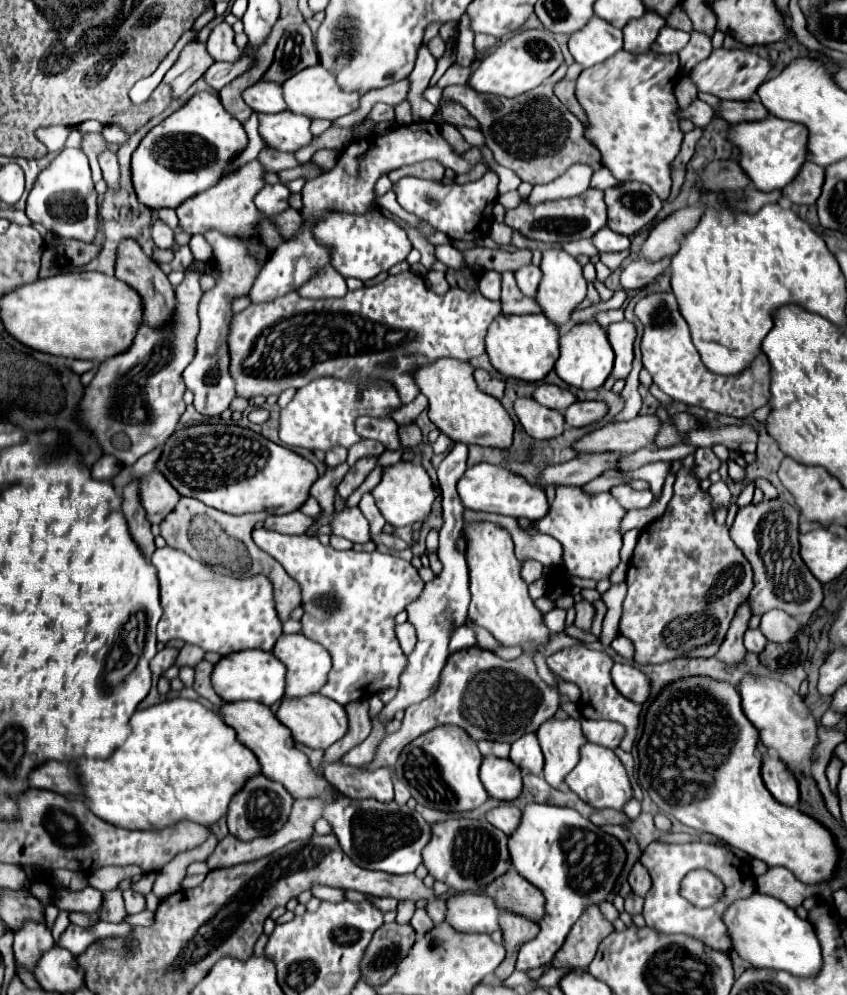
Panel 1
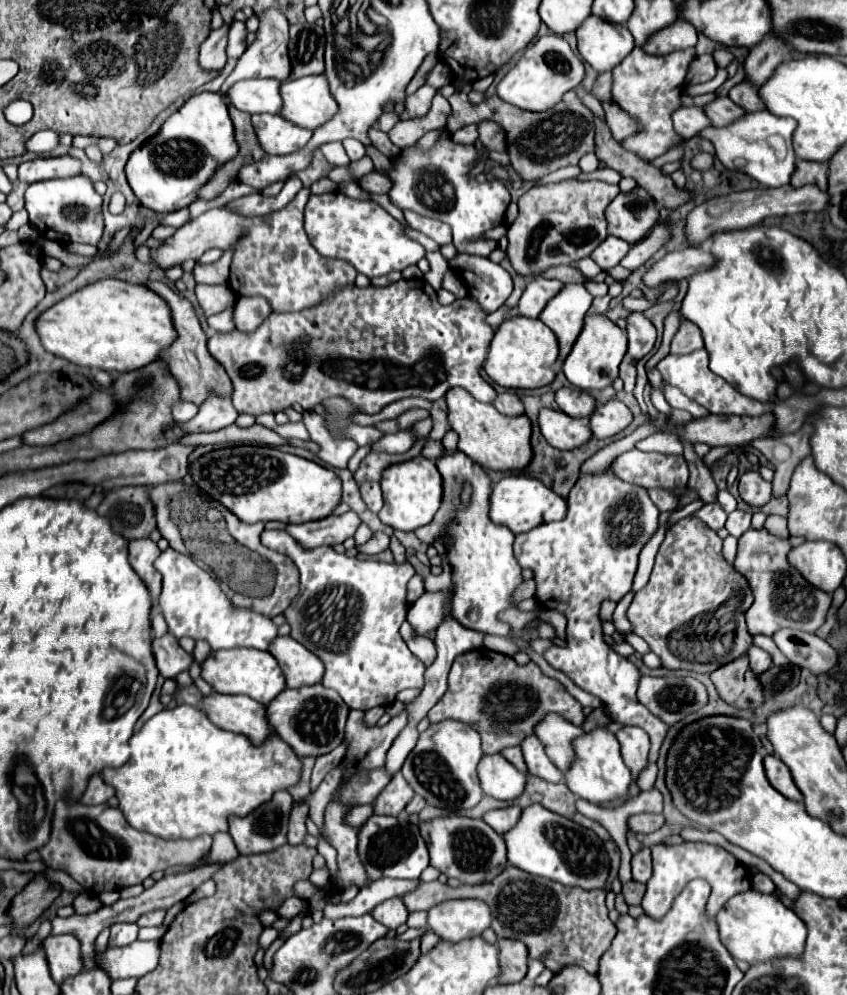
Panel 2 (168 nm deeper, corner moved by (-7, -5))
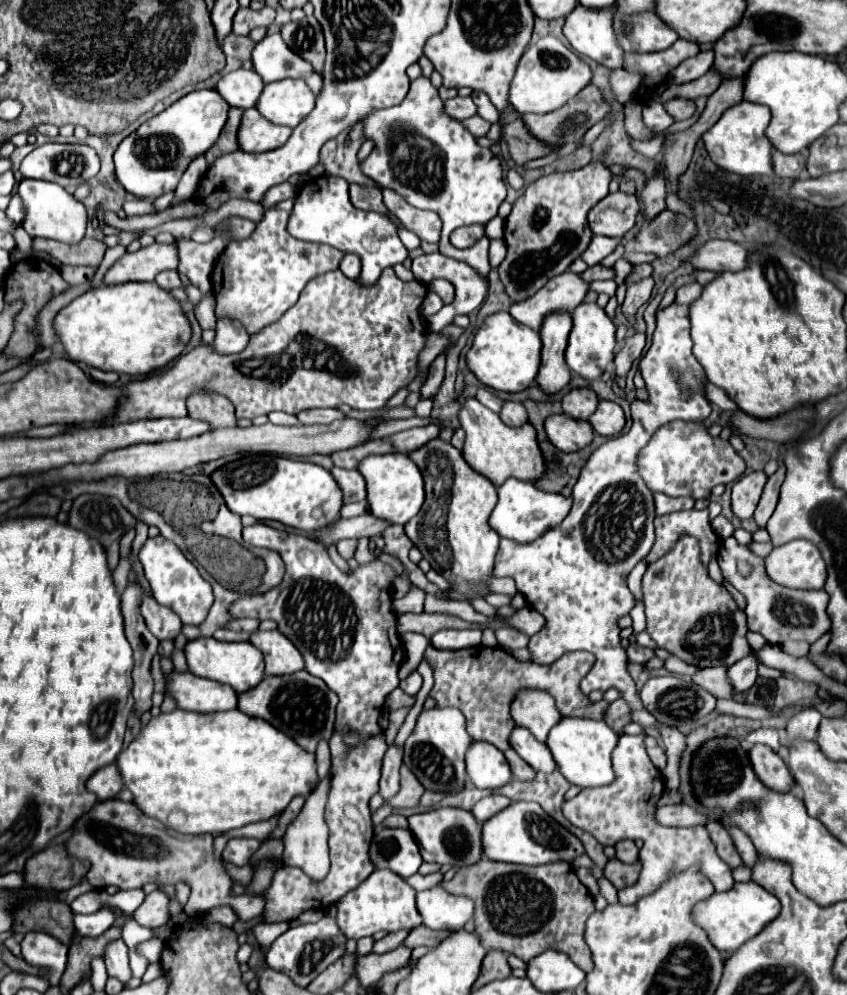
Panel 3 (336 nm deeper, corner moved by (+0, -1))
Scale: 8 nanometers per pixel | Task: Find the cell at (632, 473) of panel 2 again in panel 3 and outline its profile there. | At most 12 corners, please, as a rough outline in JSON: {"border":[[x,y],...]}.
{"border":[[674,420],[638,456],[652,492],[708,498],[746,462],[702,422]]}

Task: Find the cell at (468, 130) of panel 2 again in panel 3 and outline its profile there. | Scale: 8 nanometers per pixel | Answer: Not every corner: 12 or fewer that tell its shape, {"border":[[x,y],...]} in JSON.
{"border":[[480,116],[464,120],[474,136],[486,136],[490,122]]}

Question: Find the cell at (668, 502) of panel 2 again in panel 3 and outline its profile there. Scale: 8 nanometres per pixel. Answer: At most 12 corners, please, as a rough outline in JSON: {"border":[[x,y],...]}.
{"border":[[654,494],[658,516],[690,510],[692,498]]}

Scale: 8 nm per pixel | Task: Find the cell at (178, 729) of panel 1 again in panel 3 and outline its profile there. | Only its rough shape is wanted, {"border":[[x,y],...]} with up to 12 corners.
{"border":[[240,710],[152,718],[120,752],[146,816],[218,834],[318,784]]}

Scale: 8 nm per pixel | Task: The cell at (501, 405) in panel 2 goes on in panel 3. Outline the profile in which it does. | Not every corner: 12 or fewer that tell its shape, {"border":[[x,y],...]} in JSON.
{"border":[[504,402],[500,412],[504,424],[518,428],[528,422],[520,402]]}

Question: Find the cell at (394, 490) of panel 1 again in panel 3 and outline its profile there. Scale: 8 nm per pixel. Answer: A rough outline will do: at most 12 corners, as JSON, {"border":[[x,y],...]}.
{"border":[[406,454],[360,462],[376,518],[406,524],[424,504],[424,480]]}

